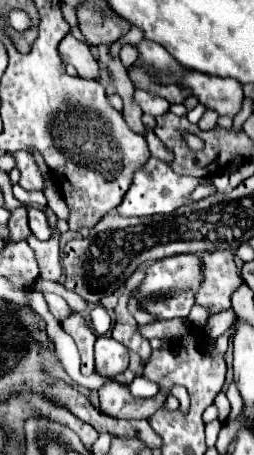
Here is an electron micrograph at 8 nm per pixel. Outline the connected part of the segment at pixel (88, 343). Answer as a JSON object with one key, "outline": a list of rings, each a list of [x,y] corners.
{"outline":[[[76,312],[62,322],[62,328],[74,338],[74,342],[78,346],[78,352],[80,352],[80,358],[82,358],[82,374],[84,376],[98,374],[96,364],[94,364],[94,354],[92,354],[92,348],[94,348],[94,342],[96,342],[94,330]]]}

